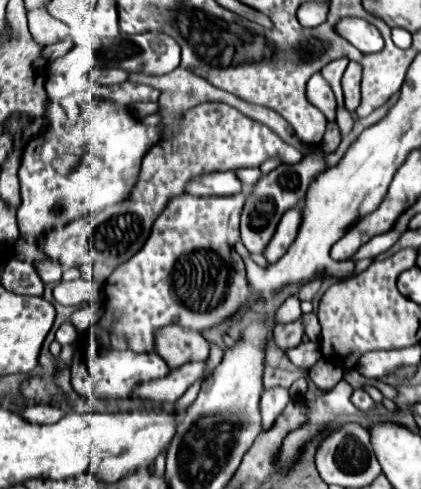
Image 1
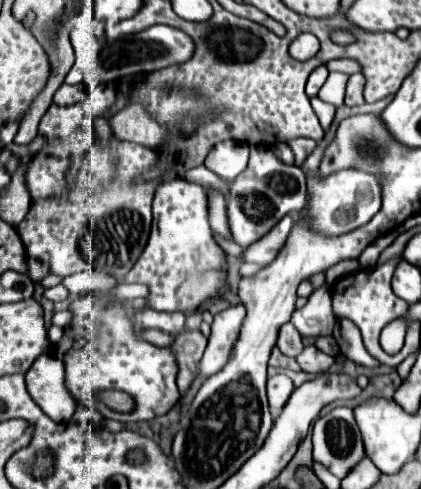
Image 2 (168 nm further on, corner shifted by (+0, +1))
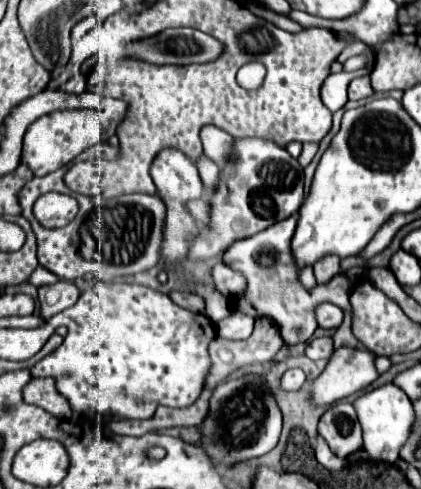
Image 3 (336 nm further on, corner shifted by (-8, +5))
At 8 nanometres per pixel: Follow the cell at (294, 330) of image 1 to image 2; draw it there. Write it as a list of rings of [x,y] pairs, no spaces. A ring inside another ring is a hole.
[[[322,284],[318,290],[312,292],[308,304],[300,310],[294,310],[290,320],[302,336],[328,336],[334,330],[336,318],[332,314],[330,304],[330,288]]]

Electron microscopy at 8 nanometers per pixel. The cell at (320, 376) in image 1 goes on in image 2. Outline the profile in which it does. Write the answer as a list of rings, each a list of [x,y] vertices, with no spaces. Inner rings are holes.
[[[306,346],[302,350],[302,354],[296,358],[300,368],[308,374],[314,374],[314,376],[320,376],[320,374],[326,374],[330,370],[330,366],[334,364],[334,358],[320,352],[316,346]]]

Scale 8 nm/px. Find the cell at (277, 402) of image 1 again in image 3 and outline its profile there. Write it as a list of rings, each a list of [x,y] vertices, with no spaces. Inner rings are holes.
[[[292,368],[282,376],[284,390],[300,390],[306,384],[306,374],[300,368]]]

